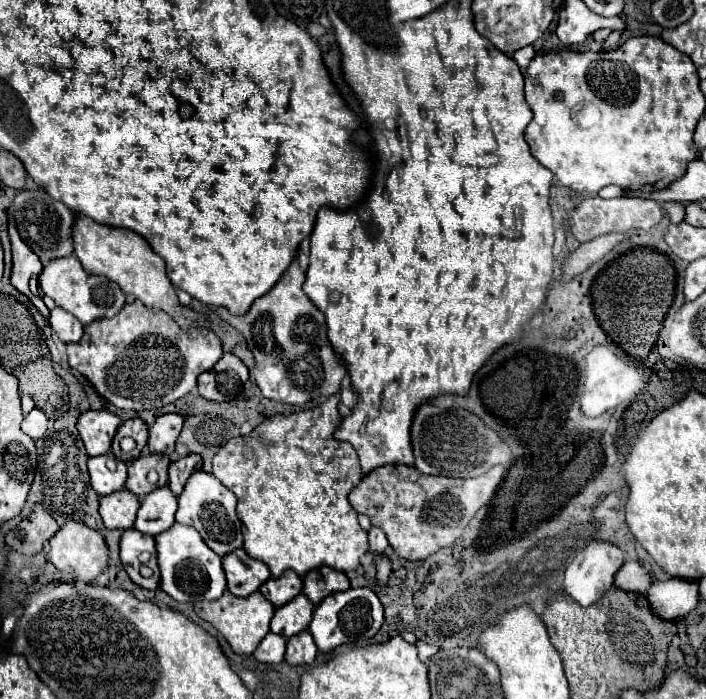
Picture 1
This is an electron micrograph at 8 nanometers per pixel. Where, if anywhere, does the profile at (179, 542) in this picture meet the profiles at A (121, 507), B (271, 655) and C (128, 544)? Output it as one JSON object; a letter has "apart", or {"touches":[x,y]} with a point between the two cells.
{"A":"apart","B":"apart","C":{"touches":[157,562]}}

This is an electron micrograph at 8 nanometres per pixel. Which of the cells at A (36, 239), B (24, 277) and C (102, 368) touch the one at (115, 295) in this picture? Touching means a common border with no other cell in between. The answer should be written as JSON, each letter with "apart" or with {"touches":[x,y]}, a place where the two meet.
{"A":{"touches":[59,258]},"B":{"touches":[38,281]},"C":{"touches":[106,318]}}

